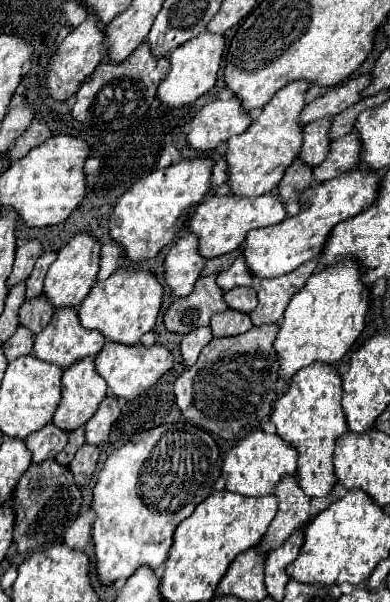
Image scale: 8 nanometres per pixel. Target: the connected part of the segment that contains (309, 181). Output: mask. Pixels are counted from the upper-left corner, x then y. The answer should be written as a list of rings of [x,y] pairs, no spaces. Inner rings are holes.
[[[293,161],[285,173],[285,177],[281,179],[279,187],[277,187],[277,193],[281,195],[283,203],[285,203],[285,209],[287,209],[287,215],[293,217],[299,209],[301,209],[301,203],[299,203],[299,195],[309,189],[313,185],[313,167],[311,165],[301,165],[301,161]]]

